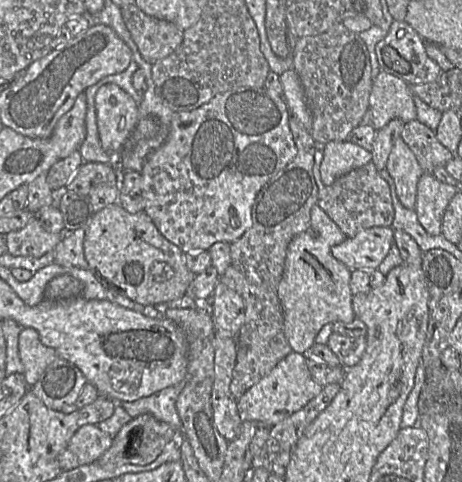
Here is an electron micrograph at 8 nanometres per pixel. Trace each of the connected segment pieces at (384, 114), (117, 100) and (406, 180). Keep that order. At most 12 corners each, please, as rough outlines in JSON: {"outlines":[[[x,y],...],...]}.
{"outlines":[[[384,71],[372,82],[371,125],[417,116],[408,84]],[[121,87],[98,89],[103,150],[119,153],[139,121],[139,104]],[[400,137],[385,169],[400,203],[415,210],[424,171]]]}

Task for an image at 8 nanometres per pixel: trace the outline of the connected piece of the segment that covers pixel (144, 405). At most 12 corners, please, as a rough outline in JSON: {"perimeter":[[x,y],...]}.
{"perimeter":[[190,379],[132,402],[117,402],[132,418],[151,414],[179,431],[176,400]]}

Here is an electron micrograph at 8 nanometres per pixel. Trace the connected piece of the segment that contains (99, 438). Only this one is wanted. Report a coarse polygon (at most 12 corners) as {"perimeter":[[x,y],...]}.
{"perimeter":[[97,424],[81,426],[69,450],[79,465],[95,463],[113,437]]}

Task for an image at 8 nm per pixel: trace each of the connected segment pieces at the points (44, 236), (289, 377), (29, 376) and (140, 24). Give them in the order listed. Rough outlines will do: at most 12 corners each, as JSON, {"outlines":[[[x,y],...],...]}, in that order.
{"outlines":[[[36,216],[5,235],[7,252],[39,258],[55,249],[60,234]],[[291,352],[238,400],[243,420],[273,425],[323,386]],[[33,328],[20,332],[19,356],[29,387],[60,358]],[[121,13],[141,56],[152,65],[182,42],[184,30],[145,14]]]}

